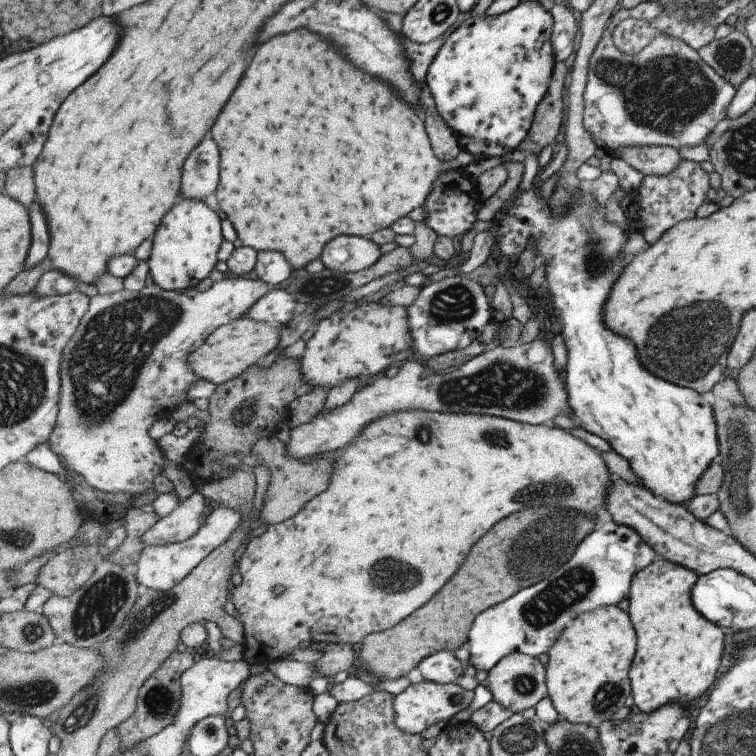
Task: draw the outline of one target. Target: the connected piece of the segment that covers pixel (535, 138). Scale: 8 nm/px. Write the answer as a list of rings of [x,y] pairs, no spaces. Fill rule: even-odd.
[[[565,62],[556,63],[551,87],[540,107],[537,108],[536,118],[533,119],[529,136],[517,148],[520,152],[528,151],[538,158],[543,148],[547,148],[549,145],[556,147],[560,142],[557,138],[561,134],[561,129],[564,128],[565,80],[568,80],[569,74],[569,66]]]

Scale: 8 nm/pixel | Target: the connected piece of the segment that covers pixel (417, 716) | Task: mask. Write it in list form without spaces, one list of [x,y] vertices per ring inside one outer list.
[[[424,680],[419,683],[413,683],[403,692],[395,697],[395,724],[403,732],[411,734],[421,734],[433,724],[444,721],[449,722],[455,714],[466,711],[471,706],[475,696],[473,690],[465,690],[459,683],[441,684],[433,681]]]

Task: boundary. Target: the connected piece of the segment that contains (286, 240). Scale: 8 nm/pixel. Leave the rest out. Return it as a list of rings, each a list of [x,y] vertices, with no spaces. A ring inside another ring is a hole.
[[[291,32],[285,36],[277,36],[277,40],[269,40],[269,44],[263,44],[255,54],[249,66],[249,72],[245,72],[245,76],[241,78],[237,92],[233,92],[229,104],[223,108],[211,132],[221,148],[221,184],[217,194],[214,194],[215,207],[222,214],[225,212],[229,216],[245,246],[255,248],[257,251],[277,250],[289,258],[295,270],[307,268],[313,260],[319,260],[323,256],[325,246],[337,236],[343,236],[343,234],[373,236],[375,232],[393,226],[401,218],[409,216],[415,208],[423,207],[441,174],[451,170],[464,170],[468,164],[479,161],[476,158],[477,155],[461,150],[453,161],[441,162],[431,148],[431,142],[427,136],[428,129],[425,130],[425,120],[419,118],[419,114],[413,112],[401,98],[397,98],[391,92],[391,88],[385,86],[381,80],[367,76],[367,84],[365,84],[365,72],[349,64],[349,60],[339,56],[325,38],[313,32]]]

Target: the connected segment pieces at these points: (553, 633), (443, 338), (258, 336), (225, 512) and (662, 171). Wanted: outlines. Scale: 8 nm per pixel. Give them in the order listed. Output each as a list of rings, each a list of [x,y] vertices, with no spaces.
[[[615,521],[604,523],[591,532],[573,558],[550,577],[477,616],[467,642],[471,656],[469,663],[488,673],[513,652],[523,652],[535,658],[548,654],[573,620],[628,599],[637,572],[653,564],[657,558],[656,549],[637,530]]]
[[[463,275],[449,276],[421,288],[412,306],[408,307],[413,352],[421,361],[466,349],[485,332],[491,320],[491,306],[481,281],[473,281]]]
[[[243,316],[217,328],[203,345],[188,355],[187,362],[199,378],[218,386],[243,375],[249,367],[257,364],[269,352],[273,352],[279,340],[281,340],[281,334],[278,329],[273,328],[272,324],[263,324],[263,322]]]
[[[219,505],[205,518],[201,528],[197,530],[197,534],[193,538],[178,543],[144,547],[134,566],[137,580],[144,589],[169,592],[169,590],[181,584],[212,552],[223,546],[235,534],[235,530],[242,525],[243,512],[239,512],[235,508],[229,508],[229,506]]]
[[[631,146],[623,148],[621,158],[645,176],[655,174],[665,176],[675,166],[679,166],[682,158],[677,149],[665,146]]]

